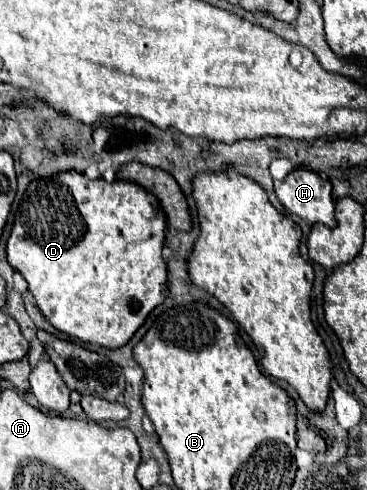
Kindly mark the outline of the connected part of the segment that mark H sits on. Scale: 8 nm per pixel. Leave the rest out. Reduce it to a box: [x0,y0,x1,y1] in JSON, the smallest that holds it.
[274,168,336,226]

